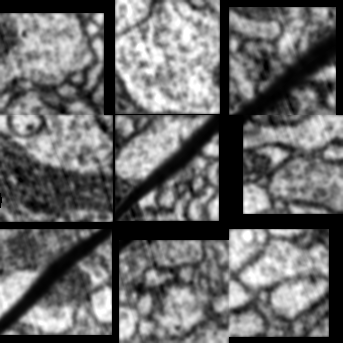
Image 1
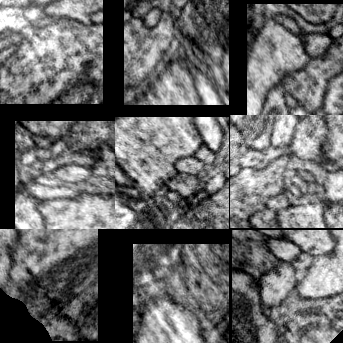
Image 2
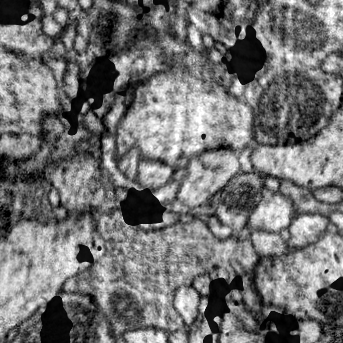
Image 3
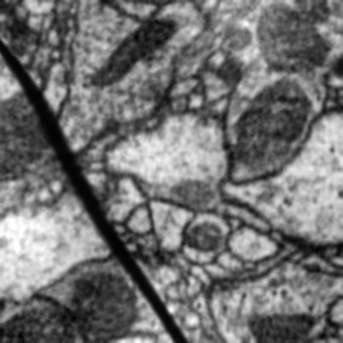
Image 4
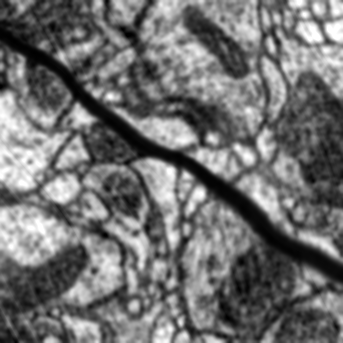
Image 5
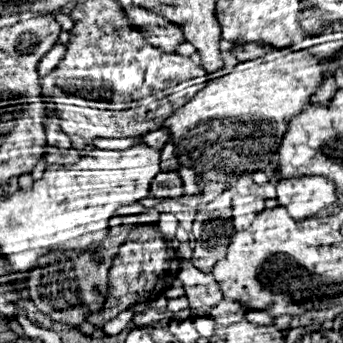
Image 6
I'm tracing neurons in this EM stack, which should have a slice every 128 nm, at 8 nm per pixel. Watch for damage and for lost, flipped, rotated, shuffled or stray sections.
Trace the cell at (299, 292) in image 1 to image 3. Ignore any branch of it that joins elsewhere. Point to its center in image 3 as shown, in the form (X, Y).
(308, 333)

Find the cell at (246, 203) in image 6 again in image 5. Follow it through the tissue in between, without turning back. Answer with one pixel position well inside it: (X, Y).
(92, 210)

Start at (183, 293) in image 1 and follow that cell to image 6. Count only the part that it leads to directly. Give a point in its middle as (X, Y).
(183, 329)

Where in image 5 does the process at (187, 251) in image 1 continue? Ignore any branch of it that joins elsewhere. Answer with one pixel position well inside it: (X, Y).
(243, 289)

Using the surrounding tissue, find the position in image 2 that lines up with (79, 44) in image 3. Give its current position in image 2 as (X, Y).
(27, 134)

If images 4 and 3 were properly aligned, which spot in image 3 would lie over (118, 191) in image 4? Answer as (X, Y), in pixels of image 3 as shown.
(135, 159)

